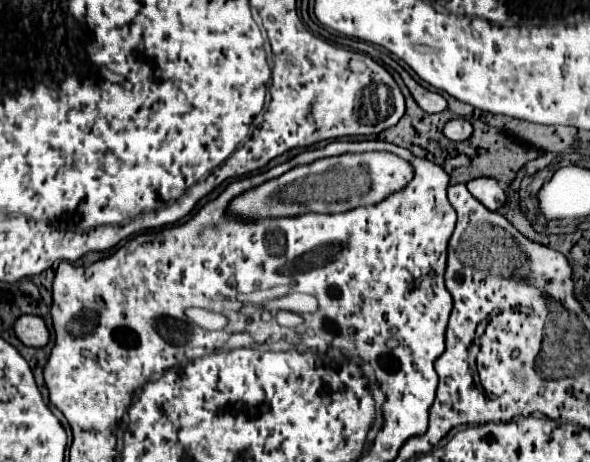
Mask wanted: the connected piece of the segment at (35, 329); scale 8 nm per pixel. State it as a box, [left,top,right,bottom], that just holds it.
[16,316,50,348]

